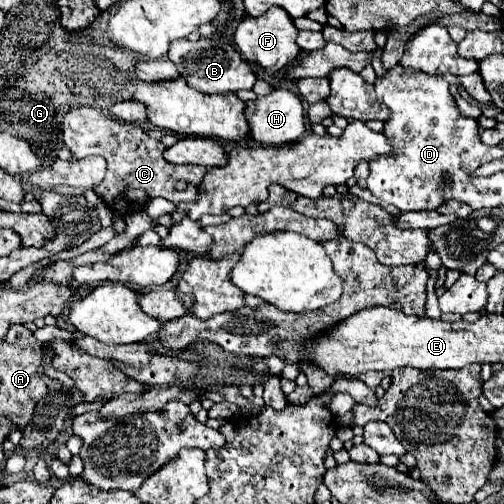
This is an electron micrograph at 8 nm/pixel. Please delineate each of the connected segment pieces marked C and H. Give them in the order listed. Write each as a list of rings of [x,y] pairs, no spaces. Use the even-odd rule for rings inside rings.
[[[78,106],[62,118],[62,140],[74,154],[74,158],[86,158],[88,154],[100,154],[108,162],[108,174],[96,192],[102,200],[116,212],[132,212],[144,208],[144,204],[156,196],[162,196],[174,204],[192,202],[198,198],[196,186],[206,174],[202,166],[170,166],[164,158],[164,144],[160,140],[150,138],[138,124],[118,122],[108,118],[104,112],[92,106]],[[186,180],[186,190],[176,190],[176,182]],[[104,186],[108,190],[104,190]]]
[[[274,90],[268,96],[258,96],[256,100],[246,102],[246,116],[250,122],[250,136],[256,142],[262,142],[268,146],[290,144],[298,140],[306,130],[302,102],[294,92],[288,92],[288,90]]]

